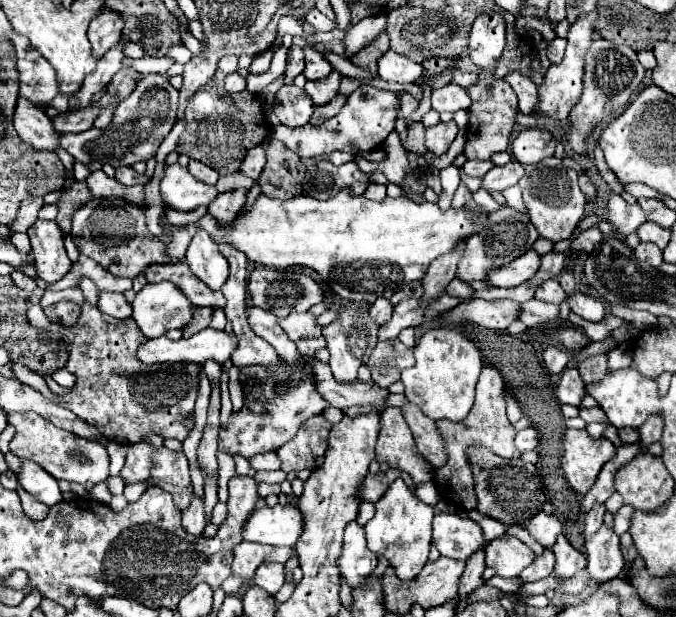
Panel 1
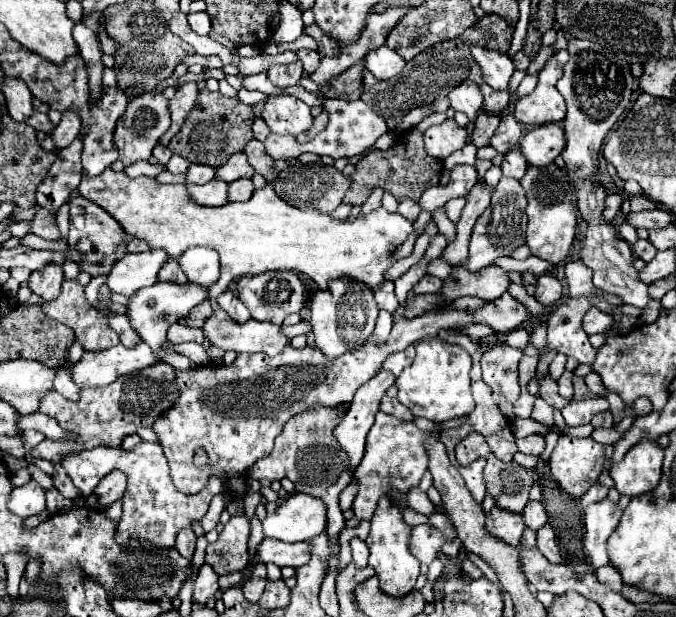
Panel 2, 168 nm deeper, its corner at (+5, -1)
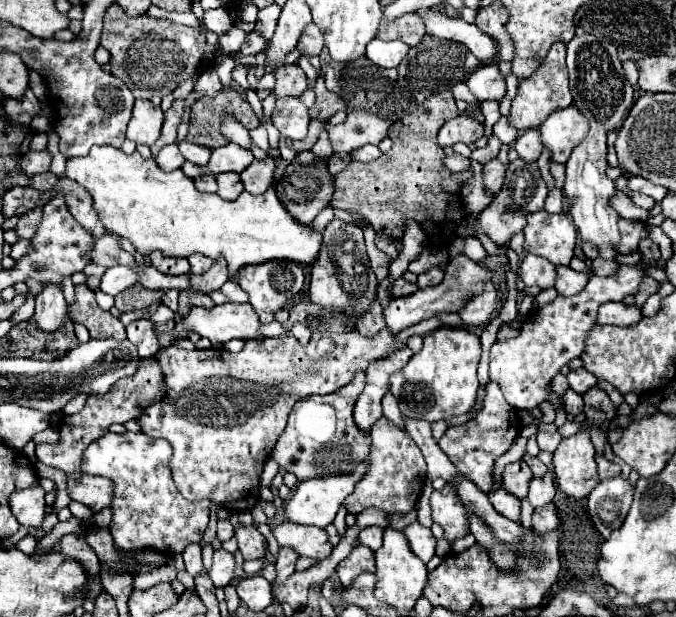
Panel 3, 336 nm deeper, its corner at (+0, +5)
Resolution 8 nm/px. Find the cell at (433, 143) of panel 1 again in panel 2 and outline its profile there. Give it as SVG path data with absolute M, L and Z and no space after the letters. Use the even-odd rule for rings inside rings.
M445 120L443 124L427 128L427 132L423 134L423 140L429 156L445 160L449 154L465 146L467 132L455 120Z

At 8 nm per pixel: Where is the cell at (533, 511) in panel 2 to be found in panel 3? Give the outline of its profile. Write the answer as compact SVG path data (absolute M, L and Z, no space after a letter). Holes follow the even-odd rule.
M548 470L544 476L534 476L530 482L530 492L528 498L532 502L534 508L540 508L548 502L552 502L554 494L556 494L556 476L552 470Z

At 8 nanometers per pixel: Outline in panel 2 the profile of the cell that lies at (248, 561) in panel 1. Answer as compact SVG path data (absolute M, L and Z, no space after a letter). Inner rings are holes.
M265 538L257 546L253 558L261 558L263 564L273 562L279 568L283 568L283 566L299 568L299 566L303 566L303 564L309 562L311 548L309 548L309 542L287 544L287 542L279 542L279 540L273 540L273 538Z

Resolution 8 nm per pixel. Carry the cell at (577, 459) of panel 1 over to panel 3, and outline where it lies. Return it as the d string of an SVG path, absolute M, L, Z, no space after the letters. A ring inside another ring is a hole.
M578 432L560 442L554 452L554 472L564 494L582 500L600 482L594 452L588 432Z

